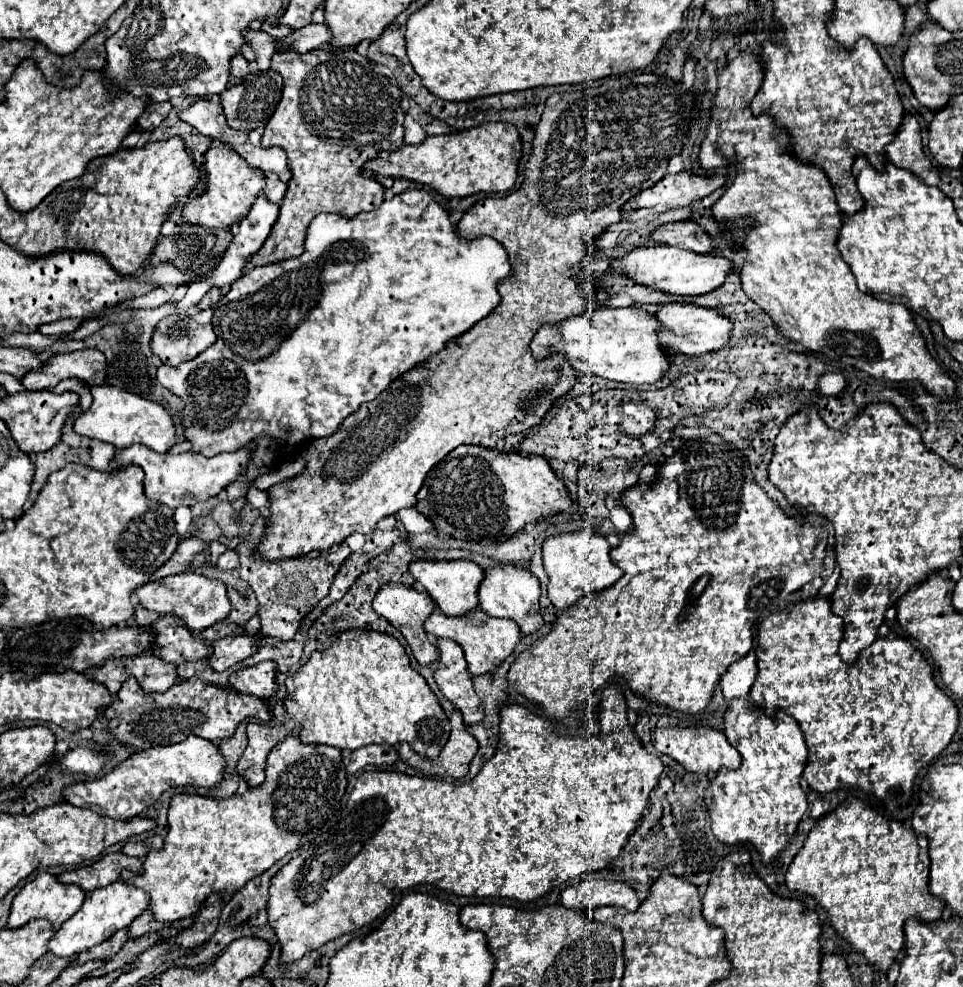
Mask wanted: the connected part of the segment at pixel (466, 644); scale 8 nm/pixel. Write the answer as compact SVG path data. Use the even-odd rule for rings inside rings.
M476 609L468 615L462 615L462 617L446 617L438 611L434 611L426 623L424 623L424 629L428 635L440 639L452 639L456 641L464 653L466 653L466 661L468 661L468 673L472 677L476 675L484 675L484 673L490 673L492 669L496 669L516 647L516 643L520 641L522 633L520 633L520 627L510 621L510 619L494 619L490 615L486 615L484 611Z

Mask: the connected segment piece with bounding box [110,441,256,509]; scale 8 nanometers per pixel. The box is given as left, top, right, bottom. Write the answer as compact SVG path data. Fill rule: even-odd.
M250 441L246 447L242 447L234 453L218 453L214 457L204 457L204 455L194 453L194 451L180 453L180 455L170 455L170 453L150 451L148 447L142 447L142 445L132 445L132 447L122 449L116 455L110 469L118 469L118 467L124 467L124 465L136 463L146 473L144 479L146 479L146 497L148 499L164 503L172 509L176 509L178 505L192 507L200 501L208 501L208 499L216 497L228 483L242 477L248 463L250 463L250 457L252 457L254 449L256 449L256 441Z

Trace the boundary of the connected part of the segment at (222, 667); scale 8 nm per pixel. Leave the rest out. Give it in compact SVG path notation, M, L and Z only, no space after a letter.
M248 633L218 639L212 643L214 655L210 657L210 663L216 671L226 671L228 667L250 657L254 649L258 649L258 643L260 643L258 635L248 635Z

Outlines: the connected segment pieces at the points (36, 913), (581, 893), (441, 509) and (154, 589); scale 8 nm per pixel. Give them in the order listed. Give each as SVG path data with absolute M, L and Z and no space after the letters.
M38 873L34 881L26 883L20 893L14 897L12 909L10 909L10 917L6 923L6 929L18 929L22 927L26 921L30 919L46 919L48 923L52 923L54 929L60 929L60 925L70 919L84 903L84 891L76 885L62 885L58 883L58 879L50 873Z
M586 879L566 887L560 893L560 901L566 909L580 909L580 911L590 911L604 905L624 907L628 911L636 911L640 907L636 893L626 883L620 881Z
M460 445L450 451L432 471L426 475L422 489L418 491L416 509L432 521L432 525L462 541L506 541L512 535L520 533L528 523L536 523L540 519L550 519L560 513L576 513L578 503L570 497L568 487L562 479L558 479L544 457L522 457L518 453L486 449L478 445Z
M184 571L178 575L164 577L160 581L150 581L138 587L136 595L138 601L150 611L158 611L160 615L172 613L182 617L186 621L186 627L190 627L192 631L206 629L218 621L224 621L226 615L230 613L230 599L226 595L226 585L218 579L208 579L196 571Z

